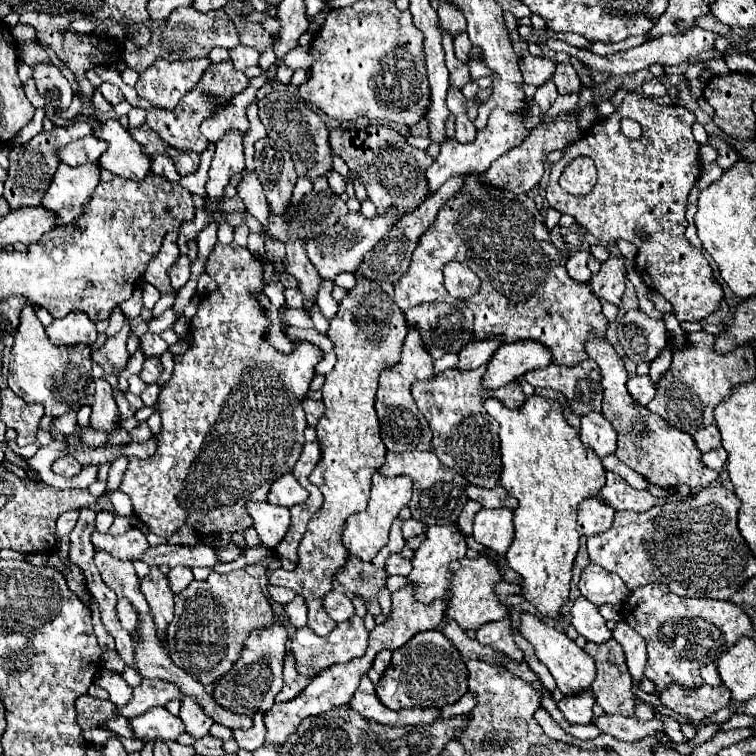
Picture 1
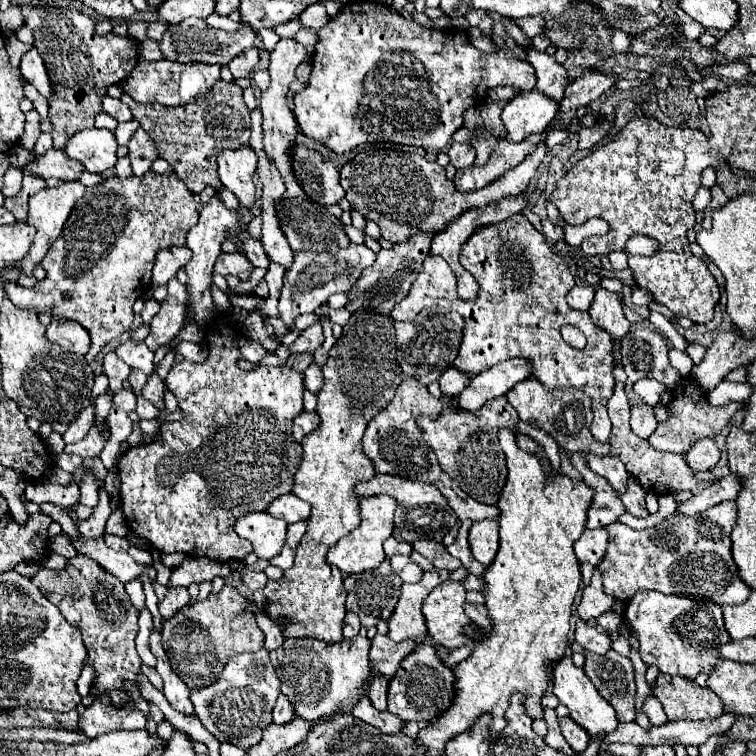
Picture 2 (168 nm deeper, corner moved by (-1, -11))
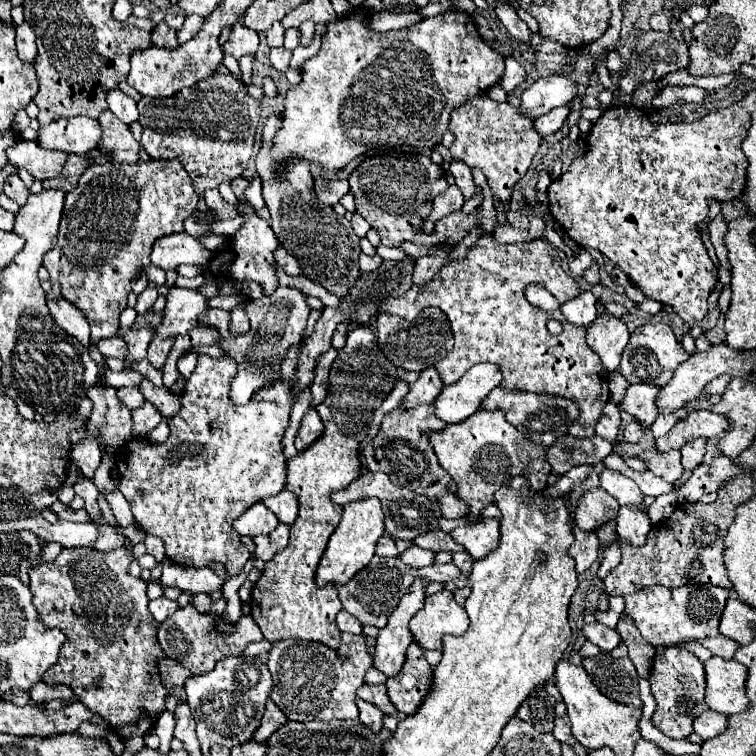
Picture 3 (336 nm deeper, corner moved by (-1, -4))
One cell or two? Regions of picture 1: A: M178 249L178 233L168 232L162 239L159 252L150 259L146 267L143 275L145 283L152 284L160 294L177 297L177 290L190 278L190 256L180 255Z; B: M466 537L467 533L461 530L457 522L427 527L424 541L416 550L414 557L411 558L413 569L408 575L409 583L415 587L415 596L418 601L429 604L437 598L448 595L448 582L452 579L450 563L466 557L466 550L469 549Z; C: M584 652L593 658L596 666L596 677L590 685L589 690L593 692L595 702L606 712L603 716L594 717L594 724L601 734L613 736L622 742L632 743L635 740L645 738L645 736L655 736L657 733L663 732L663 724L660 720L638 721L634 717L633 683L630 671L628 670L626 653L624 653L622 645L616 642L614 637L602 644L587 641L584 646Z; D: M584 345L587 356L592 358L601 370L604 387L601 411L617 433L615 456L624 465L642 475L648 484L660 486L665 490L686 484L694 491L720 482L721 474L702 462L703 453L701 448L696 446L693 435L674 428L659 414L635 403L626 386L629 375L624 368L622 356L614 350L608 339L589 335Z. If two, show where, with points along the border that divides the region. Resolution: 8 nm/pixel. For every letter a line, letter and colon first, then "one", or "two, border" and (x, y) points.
A: two, border (181, 255), (168, 269), (170, 285), (176, 291)
B: one
C: two, border (605, 713), (619, 714), (633, 717)
D: one

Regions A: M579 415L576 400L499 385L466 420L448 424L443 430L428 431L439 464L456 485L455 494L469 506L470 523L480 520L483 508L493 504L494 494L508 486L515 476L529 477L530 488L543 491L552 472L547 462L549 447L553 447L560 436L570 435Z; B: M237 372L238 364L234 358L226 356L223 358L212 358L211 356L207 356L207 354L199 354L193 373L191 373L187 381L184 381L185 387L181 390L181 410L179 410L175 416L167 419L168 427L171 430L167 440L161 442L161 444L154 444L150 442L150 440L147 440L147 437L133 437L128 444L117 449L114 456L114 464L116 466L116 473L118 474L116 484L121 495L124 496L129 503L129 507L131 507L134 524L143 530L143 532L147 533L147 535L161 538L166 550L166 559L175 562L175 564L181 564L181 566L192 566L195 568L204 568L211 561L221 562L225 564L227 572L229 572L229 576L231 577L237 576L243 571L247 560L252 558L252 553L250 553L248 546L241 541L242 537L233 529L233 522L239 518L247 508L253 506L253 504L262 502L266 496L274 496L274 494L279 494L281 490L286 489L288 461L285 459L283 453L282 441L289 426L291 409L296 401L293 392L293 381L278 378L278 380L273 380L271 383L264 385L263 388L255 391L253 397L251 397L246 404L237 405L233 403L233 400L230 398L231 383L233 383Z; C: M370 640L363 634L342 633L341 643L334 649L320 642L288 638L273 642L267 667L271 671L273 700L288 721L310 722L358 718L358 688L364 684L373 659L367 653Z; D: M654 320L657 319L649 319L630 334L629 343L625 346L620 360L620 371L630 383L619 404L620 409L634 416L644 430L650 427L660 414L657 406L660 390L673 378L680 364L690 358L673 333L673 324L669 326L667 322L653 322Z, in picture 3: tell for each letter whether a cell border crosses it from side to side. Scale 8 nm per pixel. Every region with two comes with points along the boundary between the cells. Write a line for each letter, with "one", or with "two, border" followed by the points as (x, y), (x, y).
A: two, border (481, 407), (487, 409), (500, 408), (504, 412), (505, 418), (528, 439), (548, 447)
B: one
C: one
D: two, border (630, 385), (645, 382), (658, 384), (661, 387)

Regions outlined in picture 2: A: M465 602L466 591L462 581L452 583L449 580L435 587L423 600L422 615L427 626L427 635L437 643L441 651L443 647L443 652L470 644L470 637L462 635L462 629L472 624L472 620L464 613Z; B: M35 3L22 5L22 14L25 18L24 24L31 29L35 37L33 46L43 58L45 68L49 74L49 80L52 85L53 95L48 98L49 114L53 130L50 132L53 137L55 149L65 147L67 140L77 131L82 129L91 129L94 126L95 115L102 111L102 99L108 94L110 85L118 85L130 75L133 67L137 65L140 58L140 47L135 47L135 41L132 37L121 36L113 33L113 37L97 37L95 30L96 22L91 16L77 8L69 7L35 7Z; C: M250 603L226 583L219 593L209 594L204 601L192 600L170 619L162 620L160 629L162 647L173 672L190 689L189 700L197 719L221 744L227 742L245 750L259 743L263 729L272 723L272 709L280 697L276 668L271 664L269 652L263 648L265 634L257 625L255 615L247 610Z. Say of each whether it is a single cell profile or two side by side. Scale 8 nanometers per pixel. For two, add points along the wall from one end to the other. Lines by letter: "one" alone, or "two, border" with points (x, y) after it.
A: one
B: one
C: two, border (262, 648), (256, 651), (233, 654), (213, 682), (190, 690)

